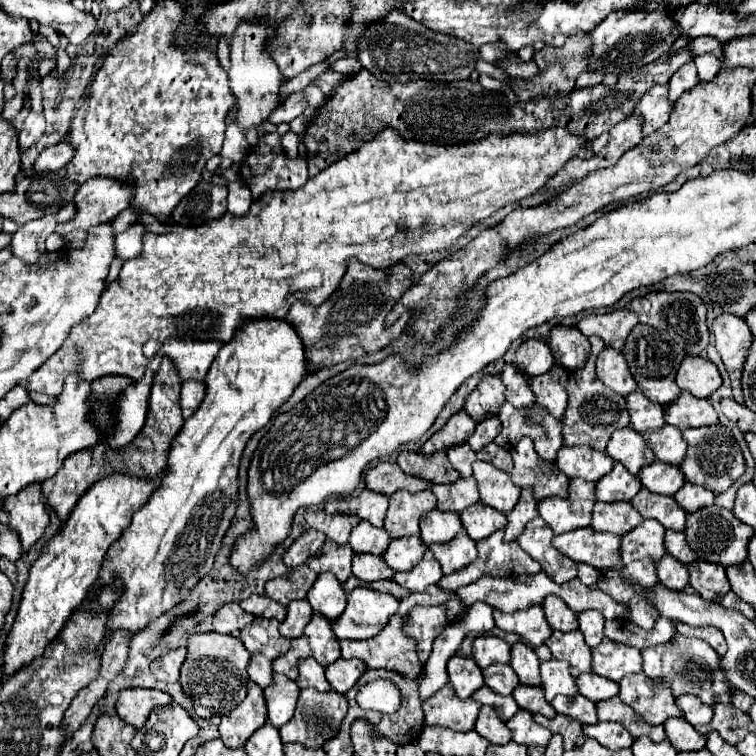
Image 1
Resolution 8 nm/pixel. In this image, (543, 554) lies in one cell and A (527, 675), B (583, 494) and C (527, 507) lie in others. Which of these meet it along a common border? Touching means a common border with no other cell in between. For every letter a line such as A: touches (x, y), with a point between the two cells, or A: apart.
A: apart
B: touches (547, 524)
C: touches (525, 526)

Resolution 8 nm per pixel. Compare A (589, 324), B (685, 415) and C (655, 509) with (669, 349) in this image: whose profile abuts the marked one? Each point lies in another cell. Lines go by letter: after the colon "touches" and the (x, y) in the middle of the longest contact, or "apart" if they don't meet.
A: touches (628, 335)
B: touches (675, 400)
C: apart

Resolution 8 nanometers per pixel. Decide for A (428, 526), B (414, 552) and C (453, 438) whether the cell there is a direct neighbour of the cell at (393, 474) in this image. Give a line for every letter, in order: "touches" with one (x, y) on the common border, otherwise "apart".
A: apart
B: apart
C: apart

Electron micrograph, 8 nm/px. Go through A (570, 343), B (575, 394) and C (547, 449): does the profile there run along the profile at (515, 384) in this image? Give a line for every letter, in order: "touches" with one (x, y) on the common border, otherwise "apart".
A: apart
B: apart
C: touches (519, 408)

